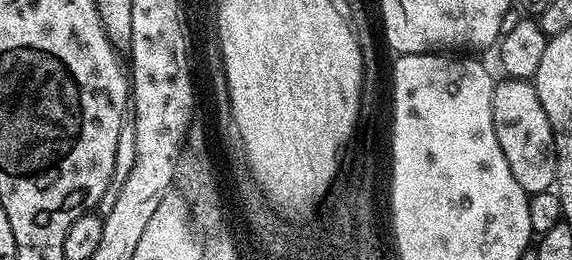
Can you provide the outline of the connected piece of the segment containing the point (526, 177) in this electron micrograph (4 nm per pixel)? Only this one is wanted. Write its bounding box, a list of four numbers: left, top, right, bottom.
[492,81,556,196]

